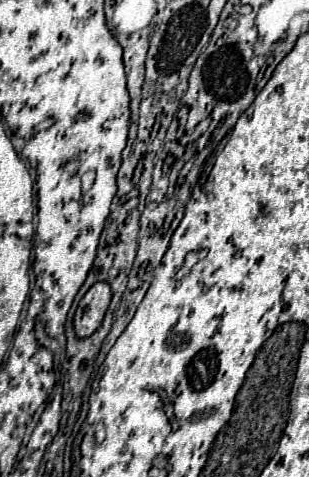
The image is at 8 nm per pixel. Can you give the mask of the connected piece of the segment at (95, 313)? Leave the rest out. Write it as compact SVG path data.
M95 283L85 297L81 299L75 311L75 333L77 337L93 335L105 317L105 311L111 303L111 287L109 283Z

